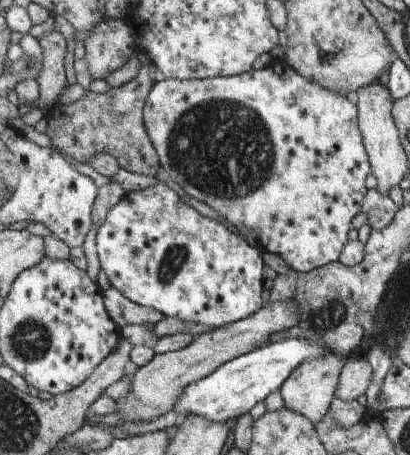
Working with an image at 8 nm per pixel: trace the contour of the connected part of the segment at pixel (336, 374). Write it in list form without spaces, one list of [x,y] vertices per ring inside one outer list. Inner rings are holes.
[[[330,351],[326,356],[318,356],[318,358],[304,361],[280,387],[284,406],[306,415],[314,424],[320,422],[329,412],[332,400],[334,400],[346,359],[344,356]]]

